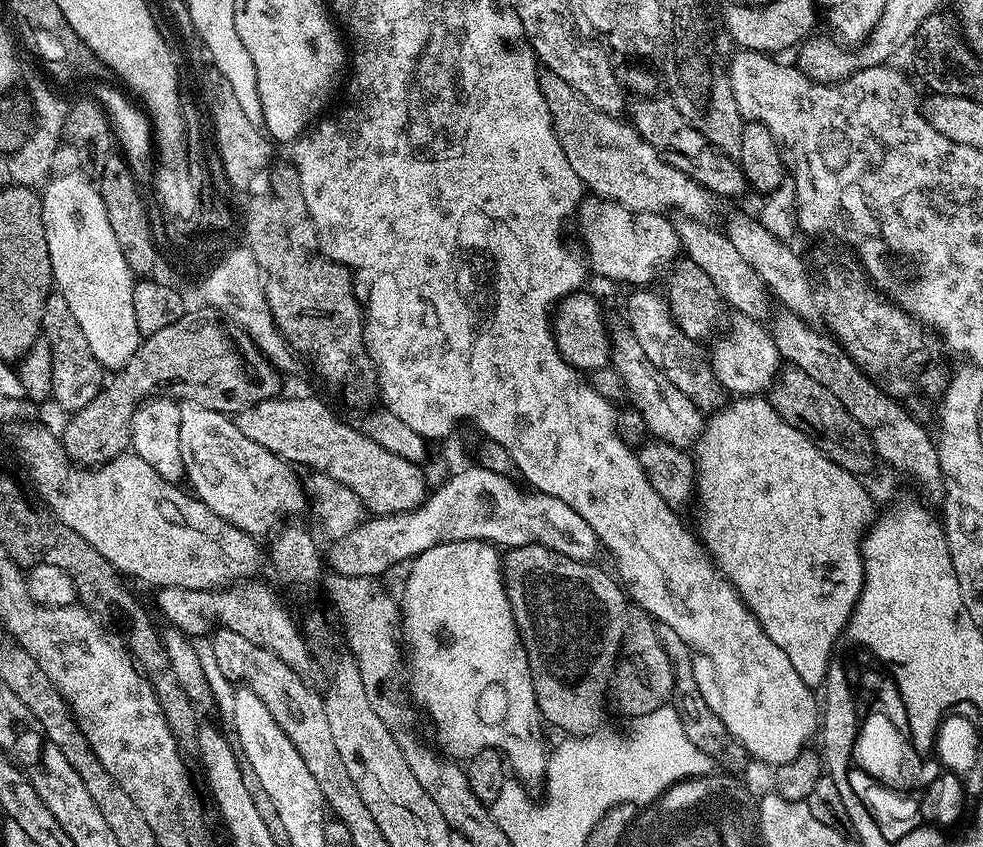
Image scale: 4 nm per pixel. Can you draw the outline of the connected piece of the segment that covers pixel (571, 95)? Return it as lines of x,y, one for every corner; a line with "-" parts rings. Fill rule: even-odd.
541,71
540,89
550,110
554,134
558,142
562,142
562,151
591,195
613,200
632,212
668,214
673,208
676,212
684,212
680,214
689,220
710,221
708,219
716,212
717,197
689,178
681,168
674,167
657,148
640,137
631,123
624,121
623,124
623,119
594,110
574,86
562,82
553,72

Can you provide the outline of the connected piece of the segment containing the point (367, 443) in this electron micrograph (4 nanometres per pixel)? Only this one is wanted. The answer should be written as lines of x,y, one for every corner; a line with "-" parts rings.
300,396
297,400
284,400
285,398
273,398
271,400
263,400
260,404
253,404
251,408
245,410
245,412
235,413
234,419
238,430
242,430
242,434
246,434
246,438
250,438
250,442
258,442
258,446
266,446
266,450
270,450
275,456
280,456
282,459
287,460
289,464
293,466
299,466
308,468
312,472
320,472
323,476
329,476
334,478
334,482
342,482
342,486
346,486
351,490
353,494
358,497
361,504
369,513
376,516
397,516
399,512
415,512
421,504
424,503
426,497
429,495
430,488
424,485
424,476
420,473
421,465
419,463
412,463
407,461
406,458
397,456
391,453
390,450
384,449
376,441
372,441
359,427
346,424
342,420
338,420
334,413
327,408
320,400
315,400
312,396

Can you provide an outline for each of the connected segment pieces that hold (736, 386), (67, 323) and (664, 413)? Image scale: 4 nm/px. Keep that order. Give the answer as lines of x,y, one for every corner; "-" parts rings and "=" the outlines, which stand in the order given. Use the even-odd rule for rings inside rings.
737,315
735,319
728,332
728,340
722,341
720,348
710,352
712,369
725,393
732,392
728,394
737,397
759,396
776,383
782,371
782,357
767,327
749,316
=
59,290
49,291
46,306
42,306
42,338
50,346
54,358
54,382
52,383
52,400
60,403
68,414
79,411
100,392
106,383
106,370
94,358
94,350
90,350
90,342
86,342
86,334
82,334
82,326
74,319
66,298
=
626,326
611,333
612,338
612,359
611,367
615,368
624,383
624,391
630,397
632,404
640,411
640,416
644,419
646,427
652,431
651,435
655,439
666,442
670,446
681,450
688,450
695,445
701,434
704,432
706,423
705,413
682,394
668,378
642,354
642,346
638,346
638,338

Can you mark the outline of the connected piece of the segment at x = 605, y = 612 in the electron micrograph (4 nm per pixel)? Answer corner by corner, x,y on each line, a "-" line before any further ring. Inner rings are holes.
541,544
510,548
502,556
504,589
528,655
536,705
549,725
552,723
558,731
564,732
560,734
572,738
591,738
603,729
600,727
608,712
609,688
620,649
624,647
624,622
630,607
619,579
612,574
607,576
596,566
592,562
566,558

